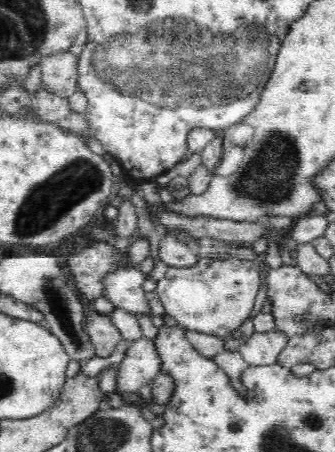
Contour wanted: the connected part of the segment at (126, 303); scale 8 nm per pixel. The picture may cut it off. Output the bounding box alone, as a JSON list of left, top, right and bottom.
[107,266,152,318]

